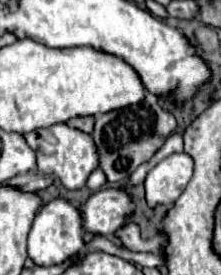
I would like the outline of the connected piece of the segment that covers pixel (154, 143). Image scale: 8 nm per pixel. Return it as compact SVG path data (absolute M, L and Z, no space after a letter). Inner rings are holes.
M146 93L142 103L96 117L92 137L100 153L100 169L106 173L108 181L128 179L144 161L150 161L150 157L158 151L158 147L162 147L162 143L172 135L174 129L176 129L174 115L162 109L158 97L152 93Z

